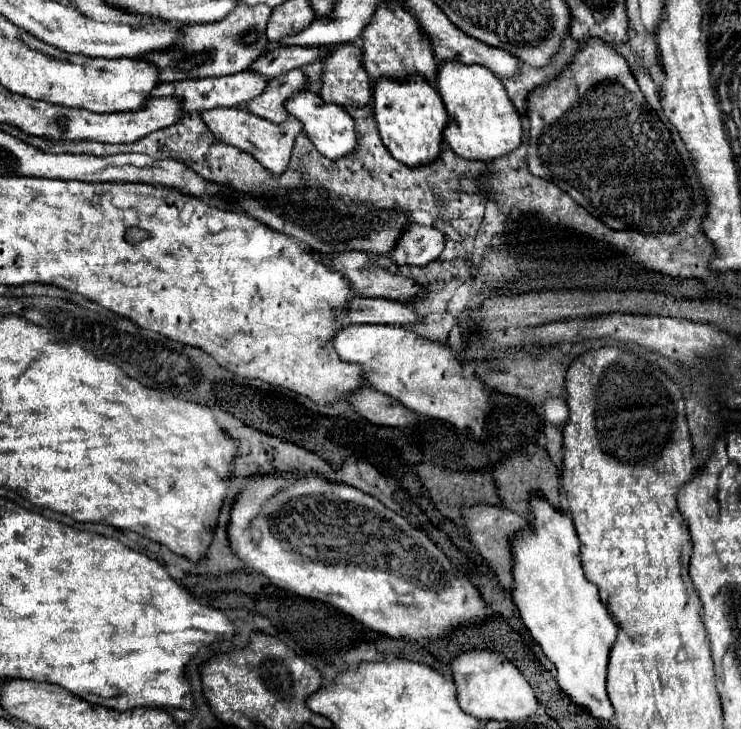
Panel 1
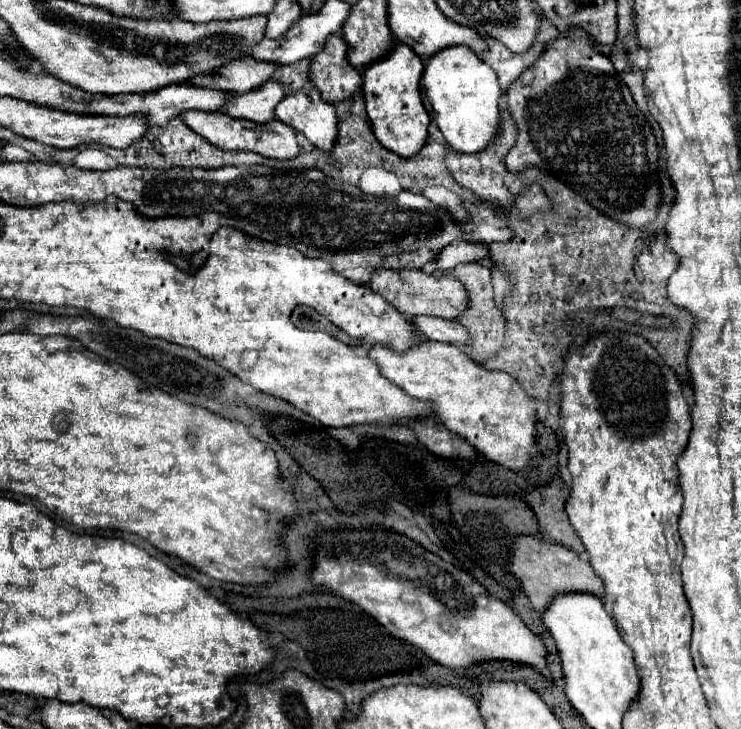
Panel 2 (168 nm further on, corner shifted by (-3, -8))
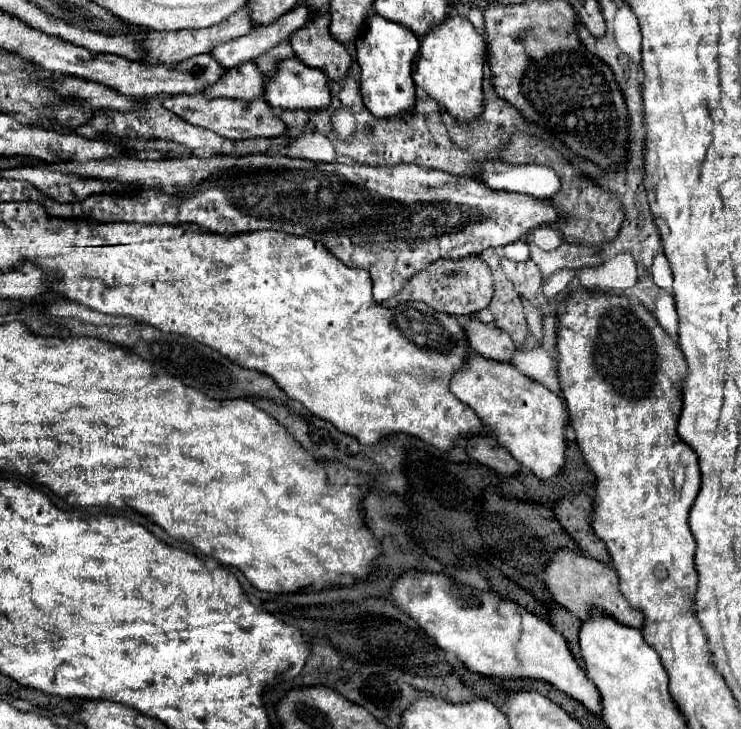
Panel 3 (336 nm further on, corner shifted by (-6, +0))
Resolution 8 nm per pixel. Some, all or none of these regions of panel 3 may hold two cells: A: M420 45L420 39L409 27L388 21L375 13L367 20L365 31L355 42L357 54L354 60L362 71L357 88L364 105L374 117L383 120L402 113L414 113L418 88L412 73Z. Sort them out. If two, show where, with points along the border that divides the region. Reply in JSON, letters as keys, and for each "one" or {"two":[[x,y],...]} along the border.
{"A":"one"}

